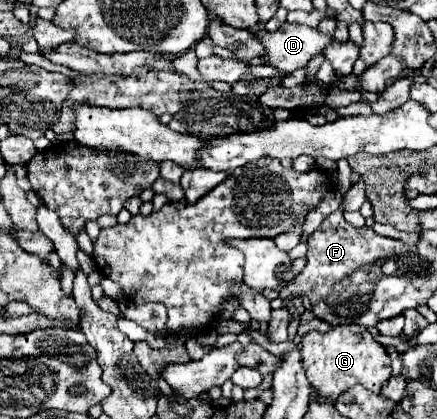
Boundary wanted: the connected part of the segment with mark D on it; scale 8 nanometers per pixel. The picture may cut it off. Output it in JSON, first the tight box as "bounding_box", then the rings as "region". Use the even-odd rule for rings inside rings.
{"bounding_box":[255,22,333,74],"region":[[[289,22],[275,32],[261,30],[255,33],[255,37],[266,48],[265,60],[283,74],[307,66],[311,58],[323,54],[323,50],[333,42],[331,36],[317,28]]]}

